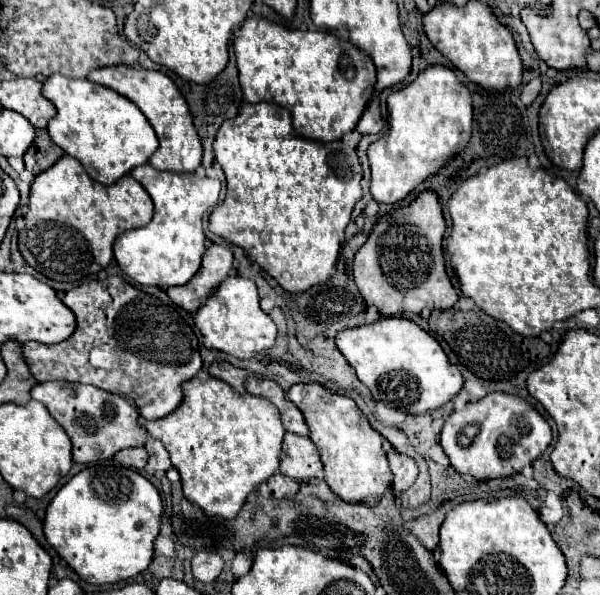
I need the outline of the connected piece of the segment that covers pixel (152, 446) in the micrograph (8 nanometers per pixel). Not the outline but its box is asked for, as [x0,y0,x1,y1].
[144,437,172,475]

